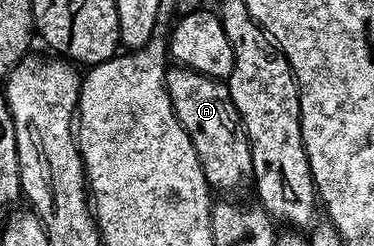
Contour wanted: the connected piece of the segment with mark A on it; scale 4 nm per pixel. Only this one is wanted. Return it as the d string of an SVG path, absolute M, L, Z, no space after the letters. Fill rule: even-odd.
M173 66L165 73L165 89L171 98L175 118L179 118L195 146L195 154L199 154L210 189L218 193L233 192L245 183L248 185L253 175L249 136L241 124L241 115L231 98L228 83L190 68Z

